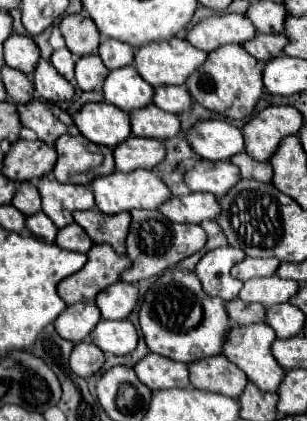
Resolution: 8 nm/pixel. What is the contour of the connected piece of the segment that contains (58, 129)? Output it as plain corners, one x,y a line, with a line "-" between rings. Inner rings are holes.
35,99
29,105
17,105
17,109
19,109
23,127
33,129
43,143
53,145
61,135
77,135
79,133
73,119
65,111
61,111
57,105
39,103

